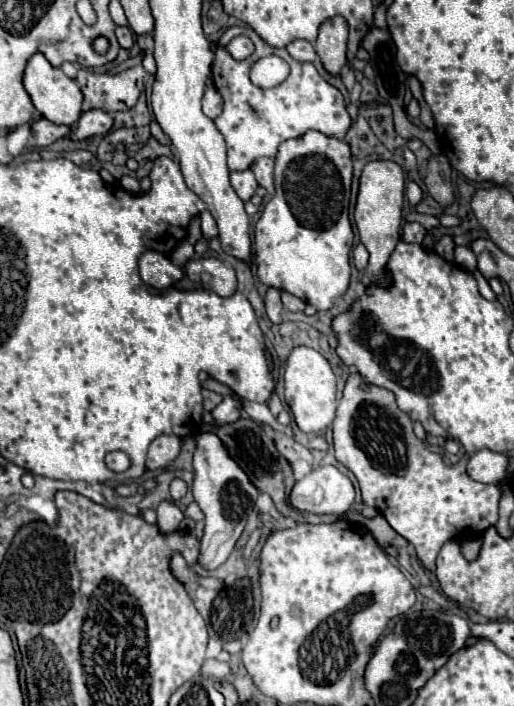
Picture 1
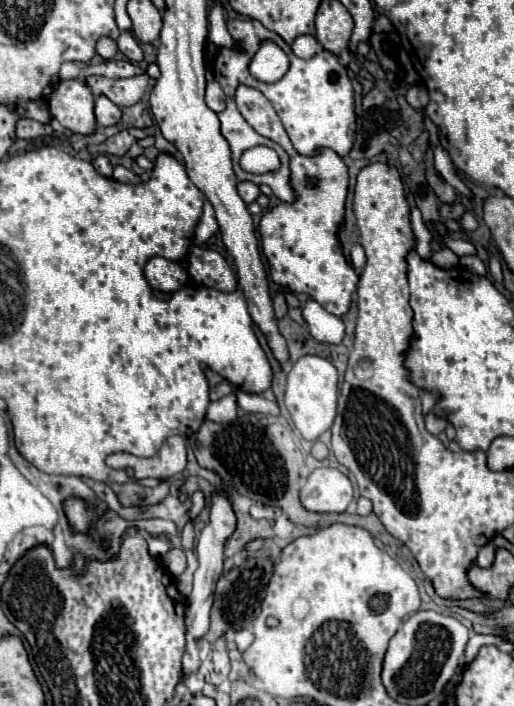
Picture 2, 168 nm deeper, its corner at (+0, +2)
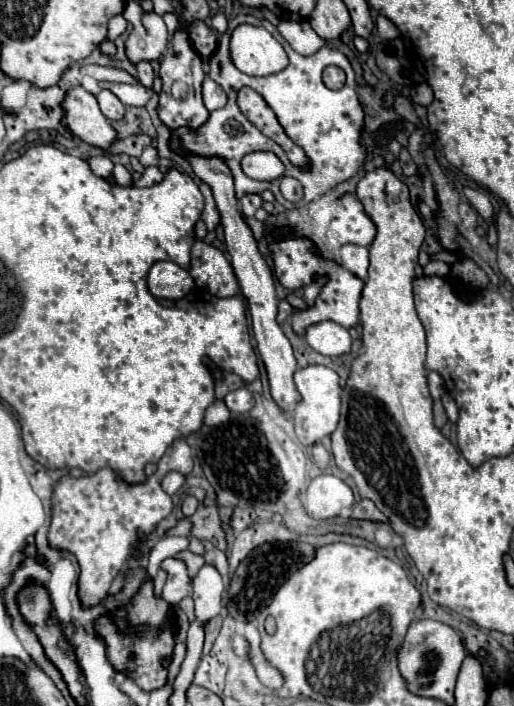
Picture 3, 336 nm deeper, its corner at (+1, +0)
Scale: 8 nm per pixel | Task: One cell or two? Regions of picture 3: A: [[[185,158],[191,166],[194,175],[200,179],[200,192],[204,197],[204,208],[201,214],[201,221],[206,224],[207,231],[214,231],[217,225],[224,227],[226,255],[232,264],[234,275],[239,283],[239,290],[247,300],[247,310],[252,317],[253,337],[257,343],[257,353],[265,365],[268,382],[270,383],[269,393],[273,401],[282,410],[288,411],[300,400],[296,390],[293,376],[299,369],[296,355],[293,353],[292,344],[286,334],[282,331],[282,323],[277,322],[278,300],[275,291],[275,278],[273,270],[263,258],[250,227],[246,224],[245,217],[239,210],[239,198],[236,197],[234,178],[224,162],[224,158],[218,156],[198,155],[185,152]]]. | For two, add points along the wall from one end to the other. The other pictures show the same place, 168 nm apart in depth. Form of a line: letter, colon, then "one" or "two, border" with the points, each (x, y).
A: two, border (201, 183), (203, 182), (210, 190), (221, 223)

